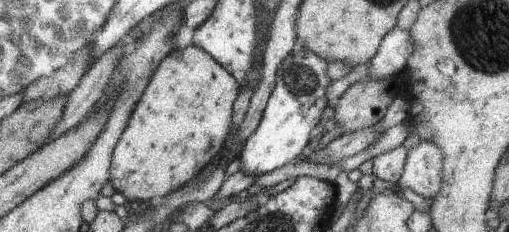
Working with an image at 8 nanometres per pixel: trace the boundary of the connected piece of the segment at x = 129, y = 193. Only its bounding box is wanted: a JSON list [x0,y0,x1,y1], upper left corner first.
[109,45,241,201]

